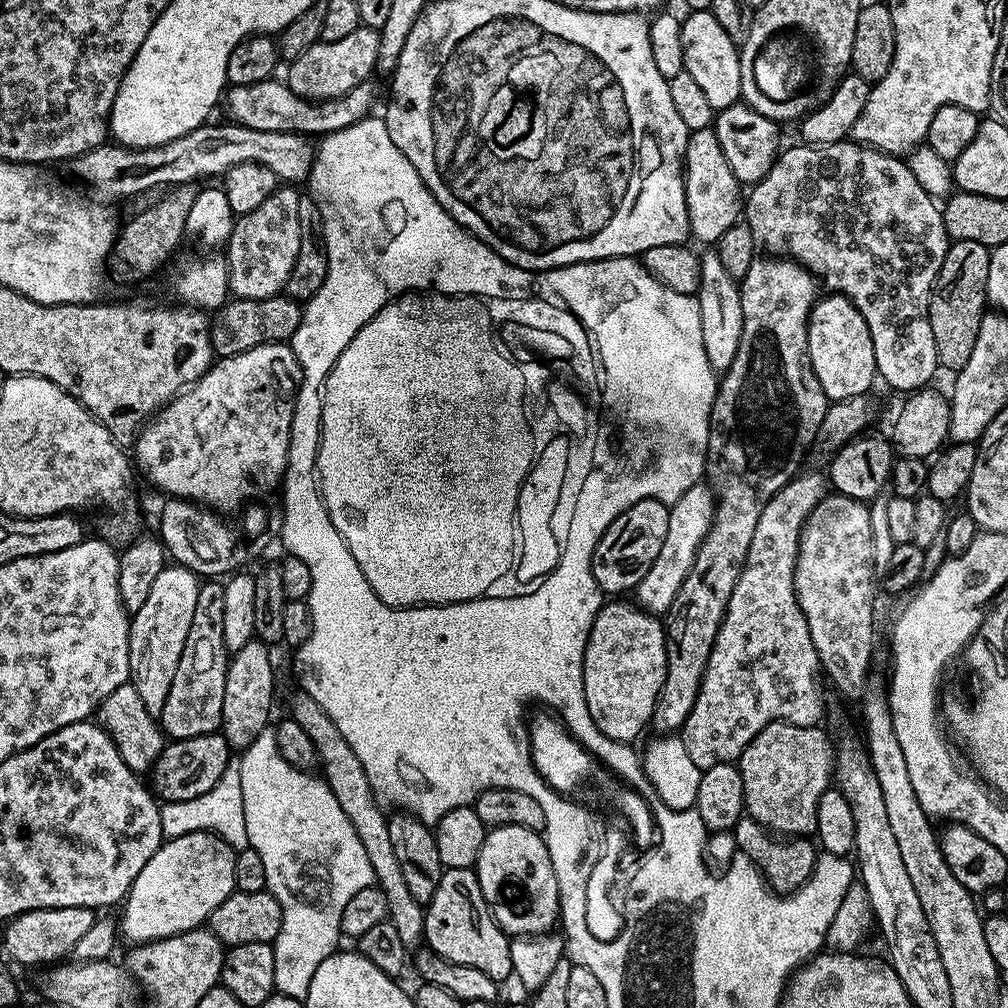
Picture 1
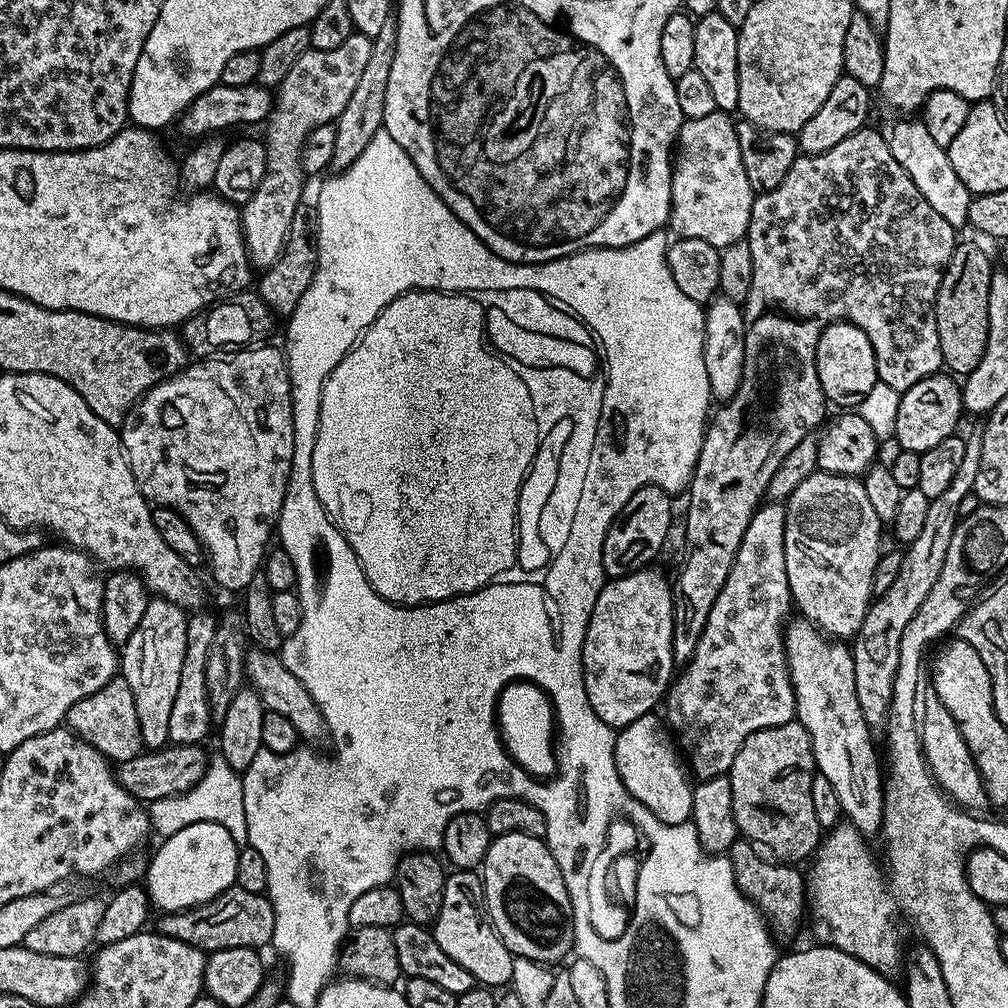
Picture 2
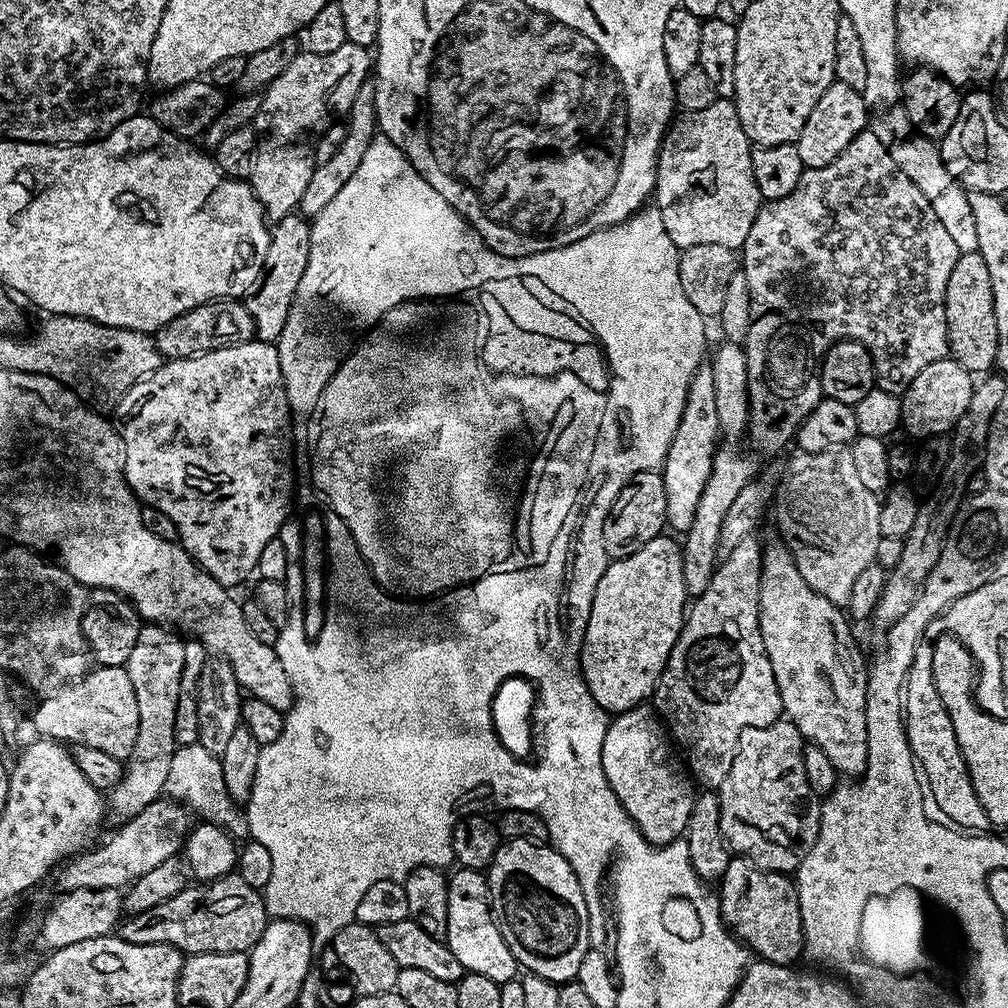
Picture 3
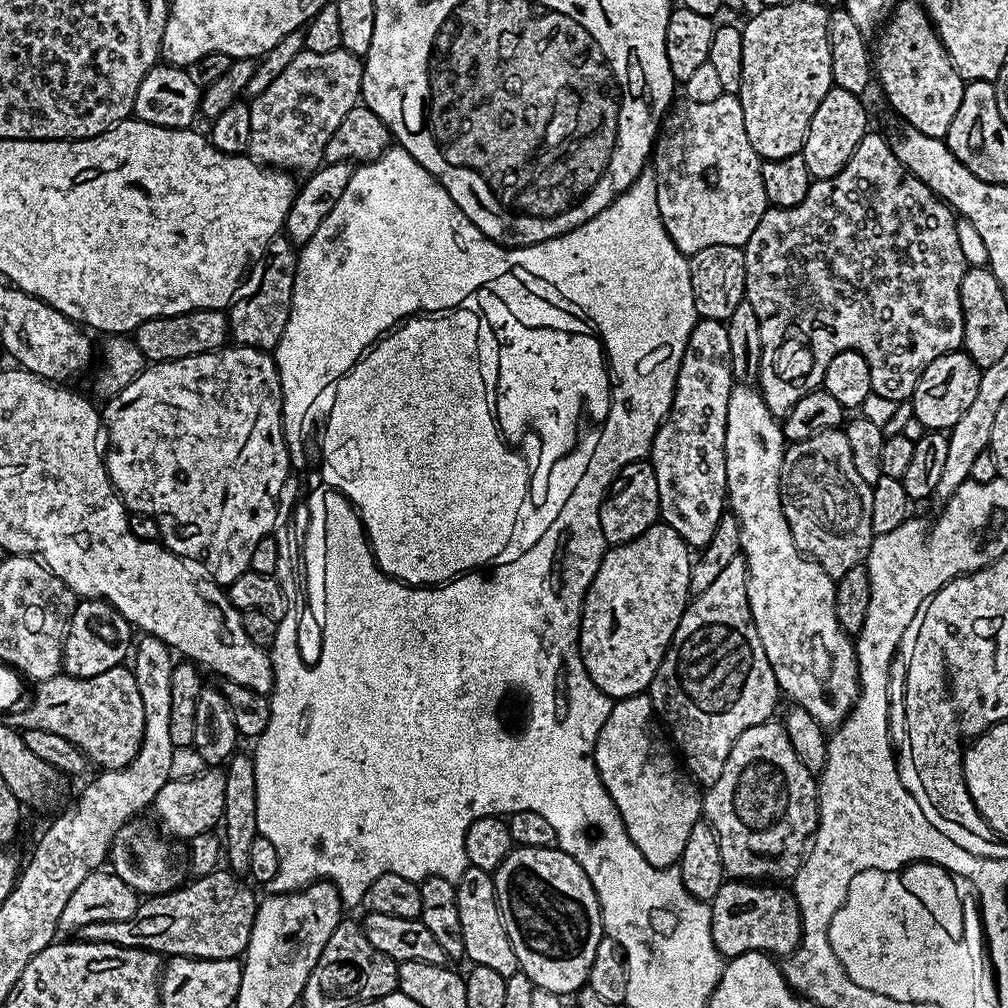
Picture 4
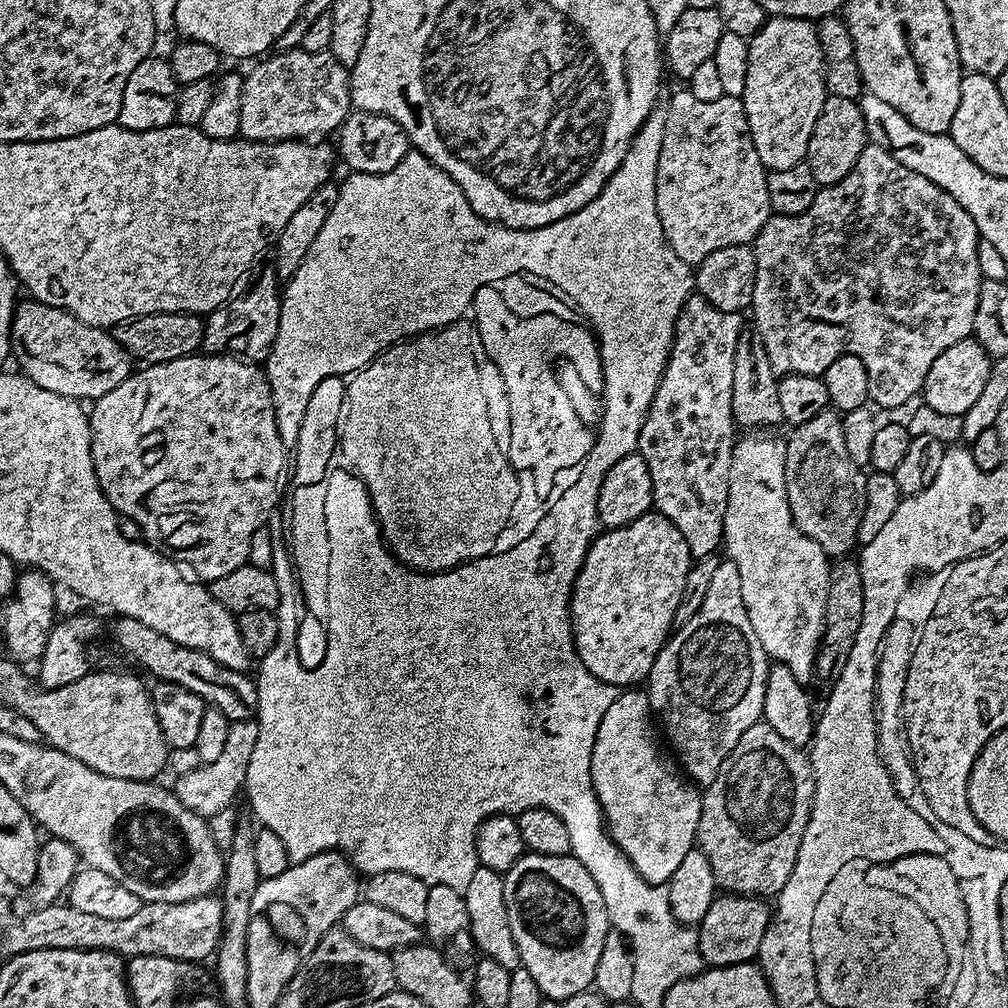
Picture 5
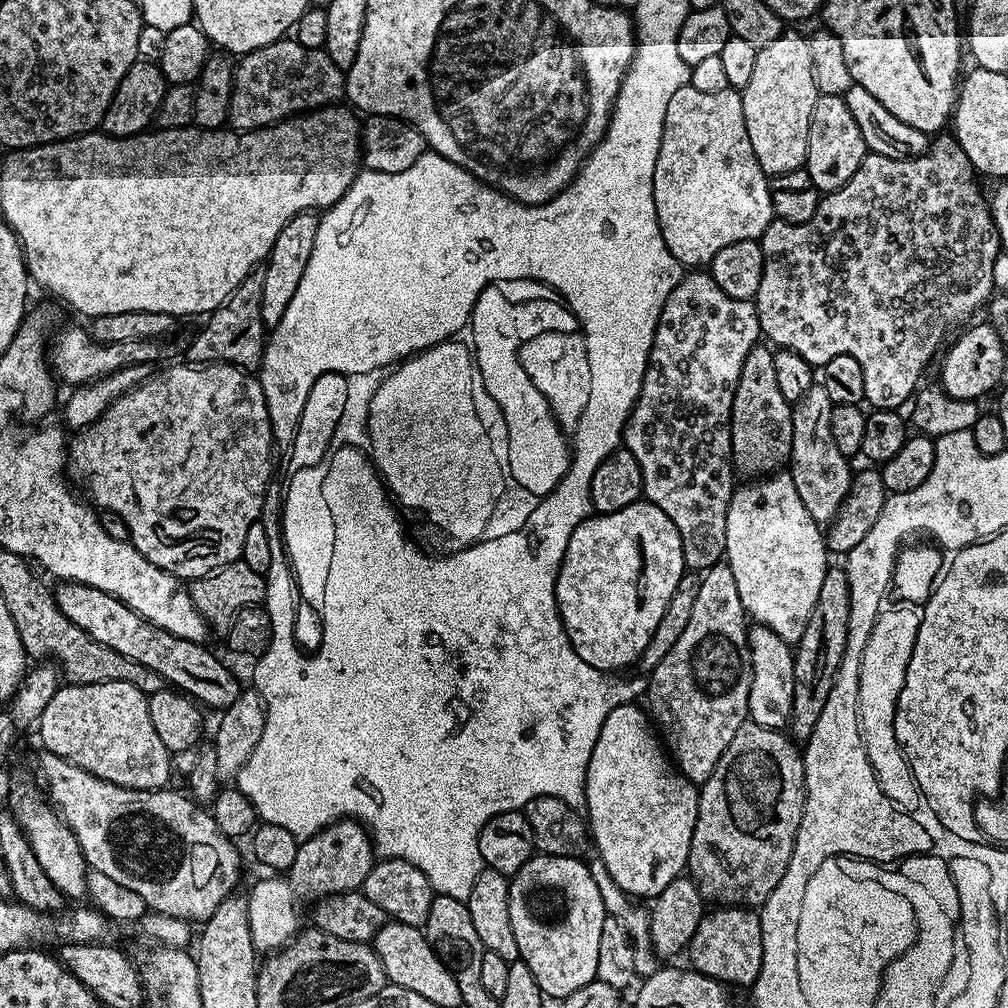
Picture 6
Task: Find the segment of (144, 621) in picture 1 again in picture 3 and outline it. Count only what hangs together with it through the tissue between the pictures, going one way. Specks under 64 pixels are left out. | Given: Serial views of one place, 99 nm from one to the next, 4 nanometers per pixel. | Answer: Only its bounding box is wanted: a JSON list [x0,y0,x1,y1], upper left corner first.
[106,623,185,821]

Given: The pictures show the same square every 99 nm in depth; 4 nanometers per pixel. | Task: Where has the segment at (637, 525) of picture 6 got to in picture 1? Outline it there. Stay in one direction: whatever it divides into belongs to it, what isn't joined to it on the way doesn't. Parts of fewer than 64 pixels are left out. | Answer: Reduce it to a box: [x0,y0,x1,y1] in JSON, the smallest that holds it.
[584,598,668,742]

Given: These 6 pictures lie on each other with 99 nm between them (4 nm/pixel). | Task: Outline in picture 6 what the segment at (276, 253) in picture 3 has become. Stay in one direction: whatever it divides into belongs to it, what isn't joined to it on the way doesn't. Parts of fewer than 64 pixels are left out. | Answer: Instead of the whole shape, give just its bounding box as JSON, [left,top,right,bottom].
[187,270,266,370]

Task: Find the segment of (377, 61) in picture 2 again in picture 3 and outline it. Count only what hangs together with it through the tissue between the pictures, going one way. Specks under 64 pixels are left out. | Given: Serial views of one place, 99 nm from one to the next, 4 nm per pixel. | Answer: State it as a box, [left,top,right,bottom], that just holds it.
[298,82,377,218]

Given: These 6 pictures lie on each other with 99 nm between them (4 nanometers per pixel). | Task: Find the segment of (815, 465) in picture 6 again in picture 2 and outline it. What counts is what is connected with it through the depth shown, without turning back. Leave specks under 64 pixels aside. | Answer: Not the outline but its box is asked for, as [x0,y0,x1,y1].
[783,470,884,640]

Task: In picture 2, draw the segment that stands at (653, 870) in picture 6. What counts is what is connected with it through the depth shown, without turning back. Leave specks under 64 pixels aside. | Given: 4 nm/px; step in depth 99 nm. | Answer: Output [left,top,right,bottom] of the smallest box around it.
[614,711,694,824]

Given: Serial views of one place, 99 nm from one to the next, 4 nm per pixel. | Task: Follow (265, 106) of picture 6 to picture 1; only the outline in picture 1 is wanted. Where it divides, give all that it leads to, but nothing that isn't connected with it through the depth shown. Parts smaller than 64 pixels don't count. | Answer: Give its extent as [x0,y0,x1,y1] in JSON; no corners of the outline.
[226,26,380,300]

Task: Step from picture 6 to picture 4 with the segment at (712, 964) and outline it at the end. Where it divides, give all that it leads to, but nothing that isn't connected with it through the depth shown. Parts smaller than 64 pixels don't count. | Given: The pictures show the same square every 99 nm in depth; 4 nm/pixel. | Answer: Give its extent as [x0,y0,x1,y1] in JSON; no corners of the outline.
[710,878,804,958]

